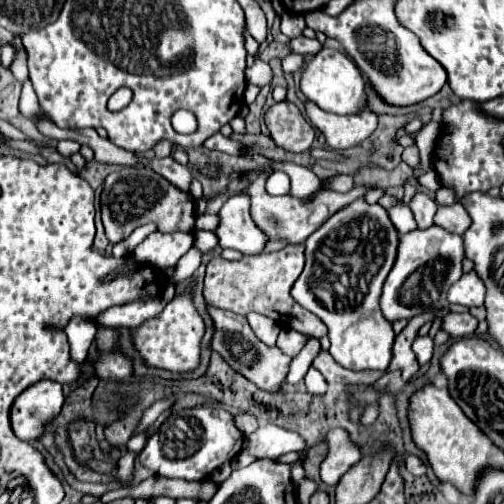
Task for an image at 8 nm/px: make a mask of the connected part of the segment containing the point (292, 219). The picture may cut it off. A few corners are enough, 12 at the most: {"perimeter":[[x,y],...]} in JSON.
{"perimeter":[[267,170],[239,194],[267,240],[301,244],[369,187],[319,188],[311,202],[265,190]]}

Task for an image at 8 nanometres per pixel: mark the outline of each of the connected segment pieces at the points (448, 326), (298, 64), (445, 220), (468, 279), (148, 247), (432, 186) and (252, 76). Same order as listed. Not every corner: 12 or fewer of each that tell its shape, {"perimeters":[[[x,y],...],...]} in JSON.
{"perimeters":[[[447,312],[441,330],[451,338],[473,334],[477,320],[471,314]],[[289,54],[283,58],[283,72],[301,70],[303,56]],[[437,202],[435,224],[463,234],[471,218],[459,202]],[[475,270],[449,290],[451,304],[483,306],[485,286]],[[193,232],[149,234],[133,256],[173,268],[193,246]],[[427,172],[419,178],[419,184],[425,186],[431,194],[441,186],[439,176]],[[255,60],[247,70],[249,84],[271,84],[273,70],[267,62]]]}

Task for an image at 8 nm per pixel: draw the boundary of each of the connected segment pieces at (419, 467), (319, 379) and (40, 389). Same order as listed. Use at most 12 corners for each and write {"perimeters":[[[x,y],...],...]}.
{"perimeters":[[[407,456],[405,466],[415,476],[425,474],[419,456]],[[309,368],[305,386],[311,396],[323,396],[329,388],[315,368]],[[59,382],[29,386],[11,406],[13,432],[41,438],[59,416]]]}

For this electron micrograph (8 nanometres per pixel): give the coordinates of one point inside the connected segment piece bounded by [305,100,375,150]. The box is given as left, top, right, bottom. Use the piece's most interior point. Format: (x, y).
(341, 132)

